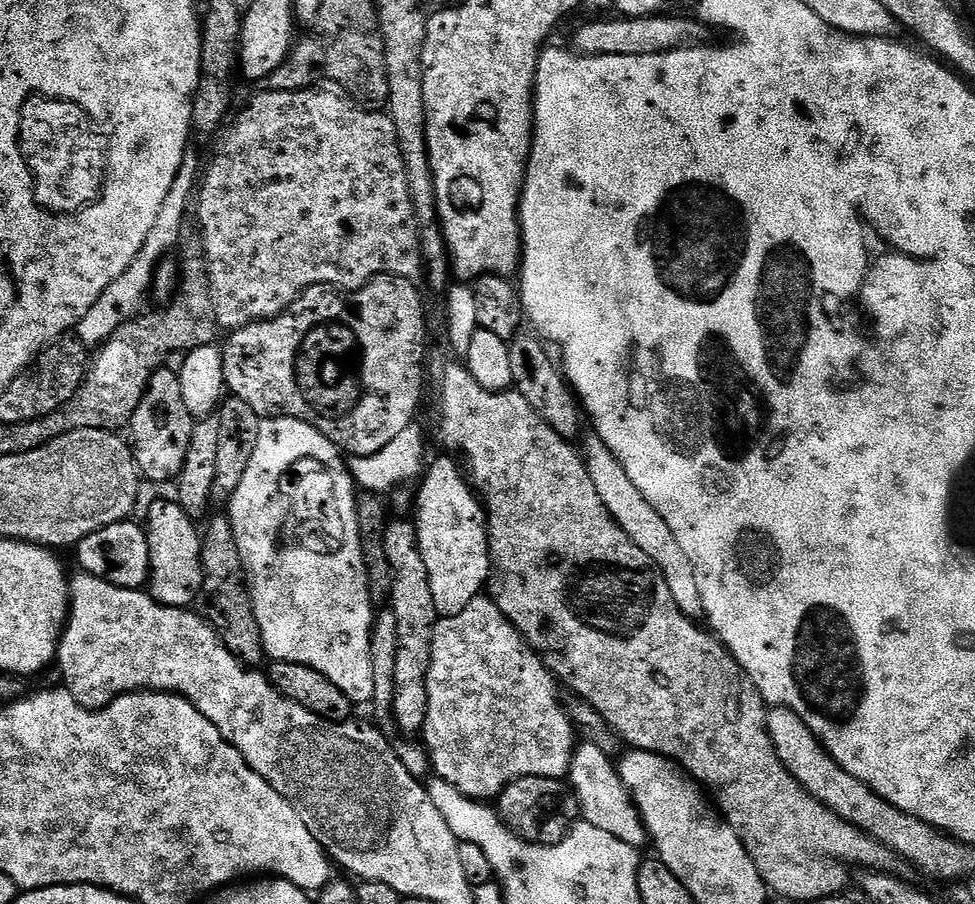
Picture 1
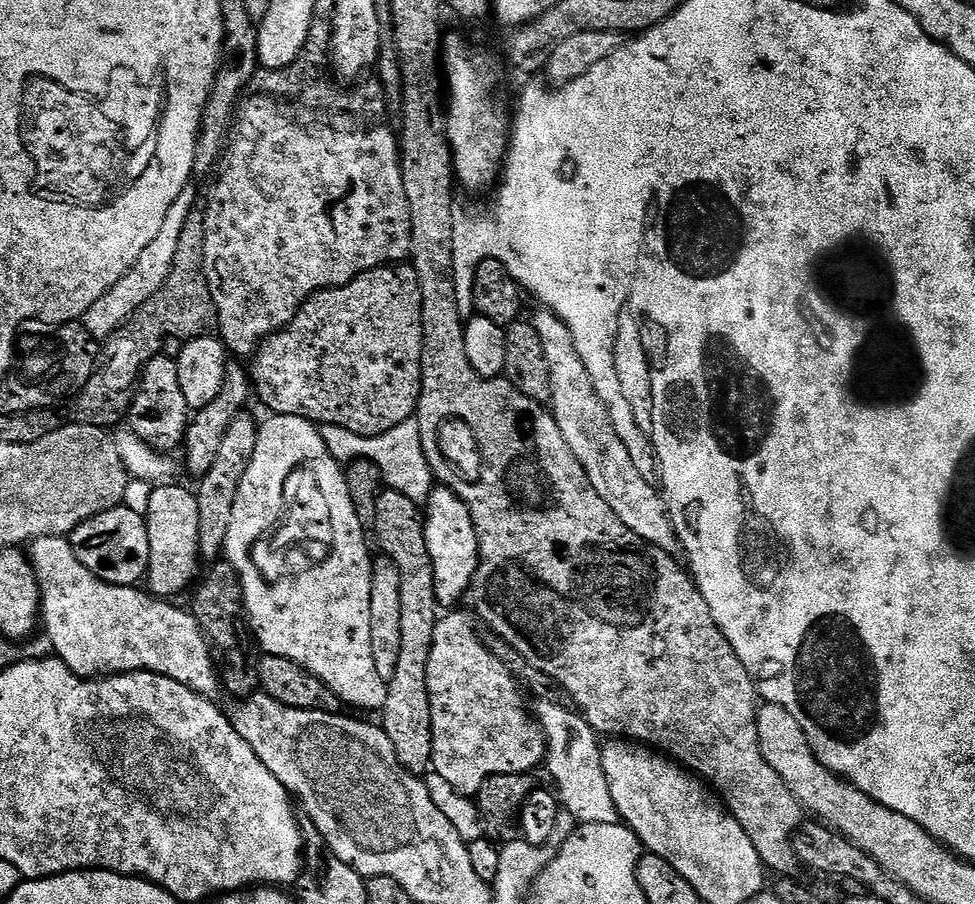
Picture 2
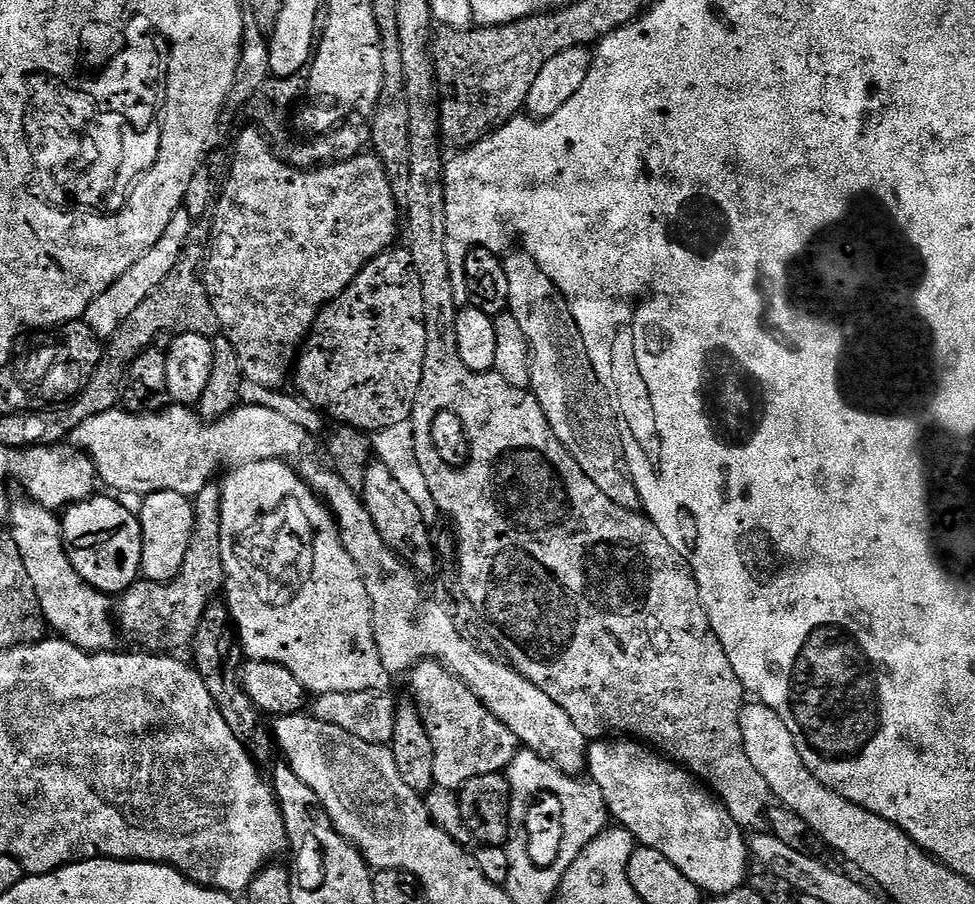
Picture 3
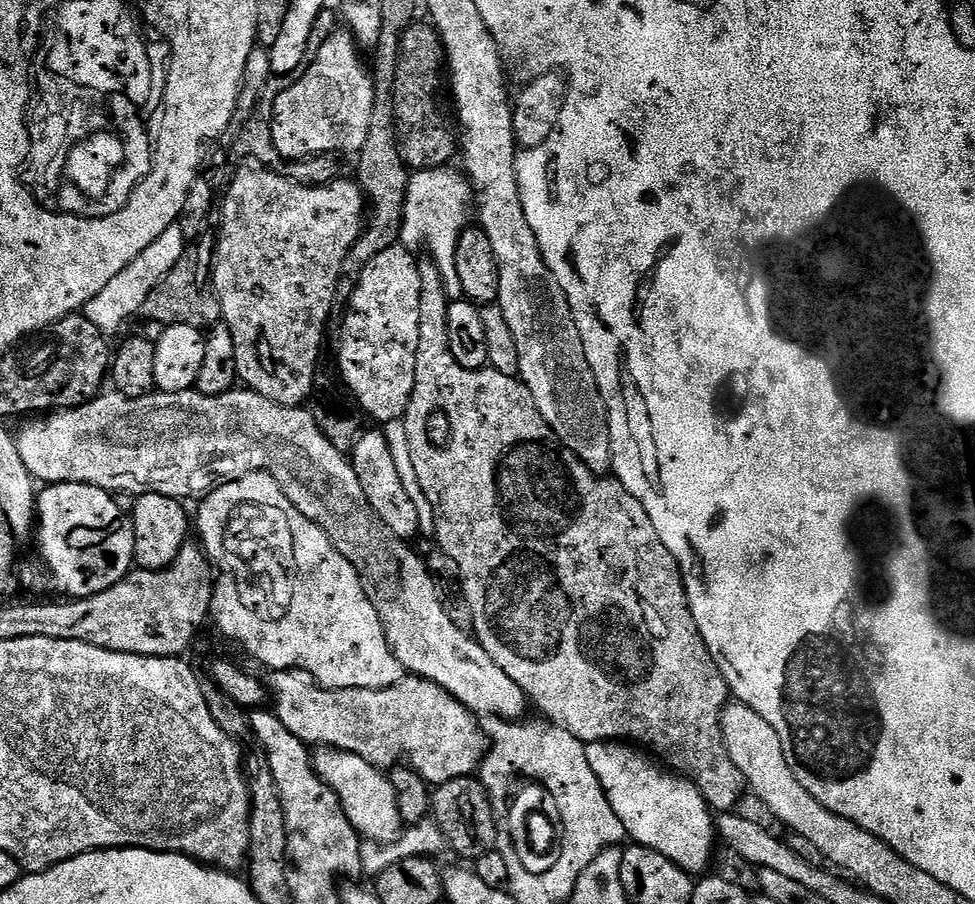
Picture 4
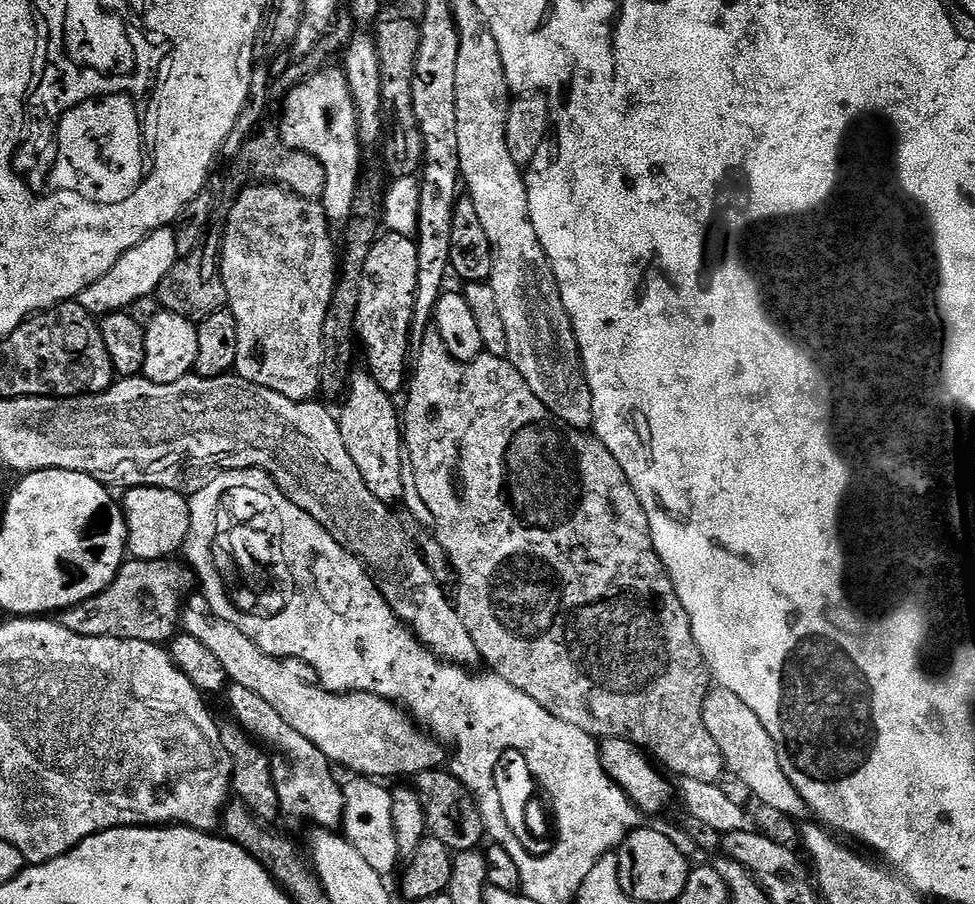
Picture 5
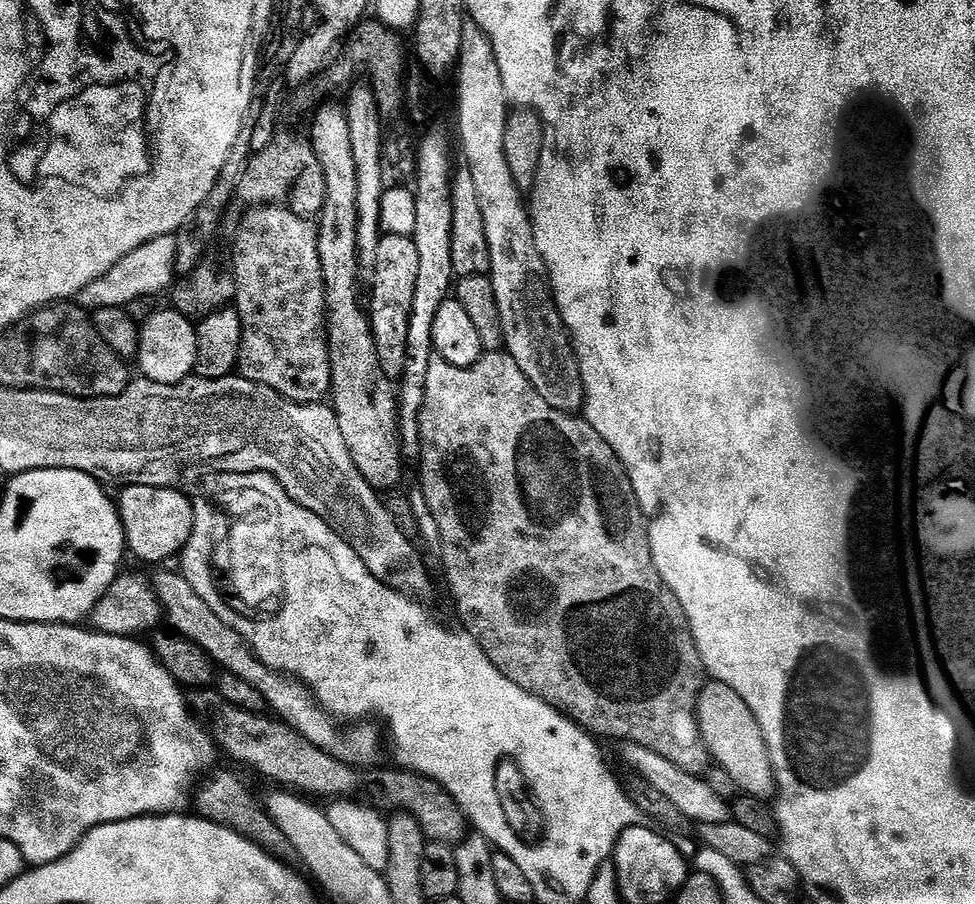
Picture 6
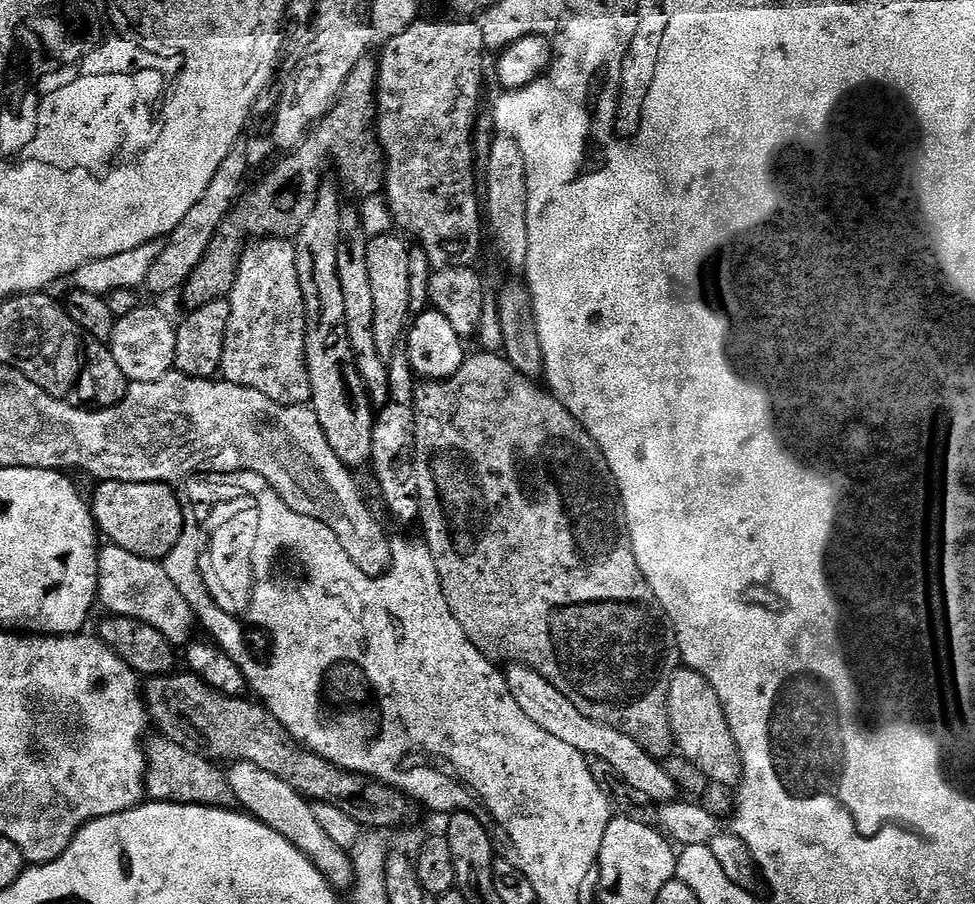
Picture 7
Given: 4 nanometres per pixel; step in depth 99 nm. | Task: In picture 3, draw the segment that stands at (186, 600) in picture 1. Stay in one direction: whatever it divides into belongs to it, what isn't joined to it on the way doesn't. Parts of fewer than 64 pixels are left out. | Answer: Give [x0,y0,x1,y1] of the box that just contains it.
[140,490,196,582]

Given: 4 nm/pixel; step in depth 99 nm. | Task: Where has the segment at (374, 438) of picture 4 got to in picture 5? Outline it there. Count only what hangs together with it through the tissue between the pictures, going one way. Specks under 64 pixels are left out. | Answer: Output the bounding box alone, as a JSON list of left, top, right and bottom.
[338,370,404,506]

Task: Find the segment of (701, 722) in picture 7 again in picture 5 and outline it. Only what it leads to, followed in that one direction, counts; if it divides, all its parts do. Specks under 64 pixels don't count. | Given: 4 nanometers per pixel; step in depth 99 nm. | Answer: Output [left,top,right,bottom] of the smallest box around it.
[704,687,805,818]

